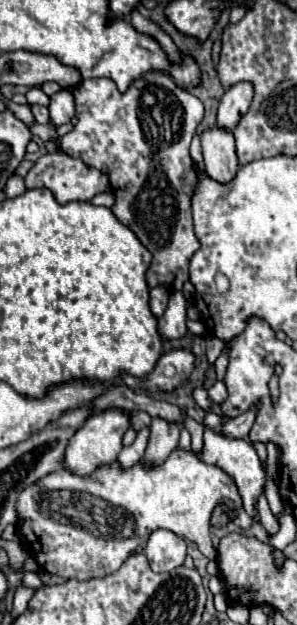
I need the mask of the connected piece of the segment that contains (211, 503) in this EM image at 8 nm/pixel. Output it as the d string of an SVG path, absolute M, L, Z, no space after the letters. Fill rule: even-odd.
M174 449L174 451L168 455L168 459L166 459L164 463L152 465L152 467L148 467L144 461L138 461L138 463L134 463L130 469L122 469L120 461L112 461L112 463L108 463L108 465L96 467L90 475L84 475L84 477L82 477L82 475L76 475L76 473L70 473L70 471L66 471L66 469L58 469L58 471L52 471L52 473L44 475L44 477L38 479L36 483L32 483L32 485L28 485L26 489L22 489L20 495L18 495L18 499L16 499L16 515L18 515L18 525L20 525L18 537L20 537L20 541L24 543L26 551L30 553L30 557L36 559L36 563L38 563L44 571L48 571L48 573L52 573L52 575L60 575L60 577L64 577L64 579L92 579L92 577L102 577L102 575L114 573L132 553L144 551L149 535L153 531L156 531L156 529L168 529L168 531L172 531L172 533L176 533L176 535L182 535L182 537L186 537L186 539L198 543L200 552L209 560L215 560L217 558L217 550L213 546L210 533L208 533L208 527L210 527L210 513L214 511L216 505L222 505L222 503L228 505L230 509L242 509L242 497L238 495L238 489L234 487L234 481L232 481L220 467L202 463L202 461L196 457L194 451Z

